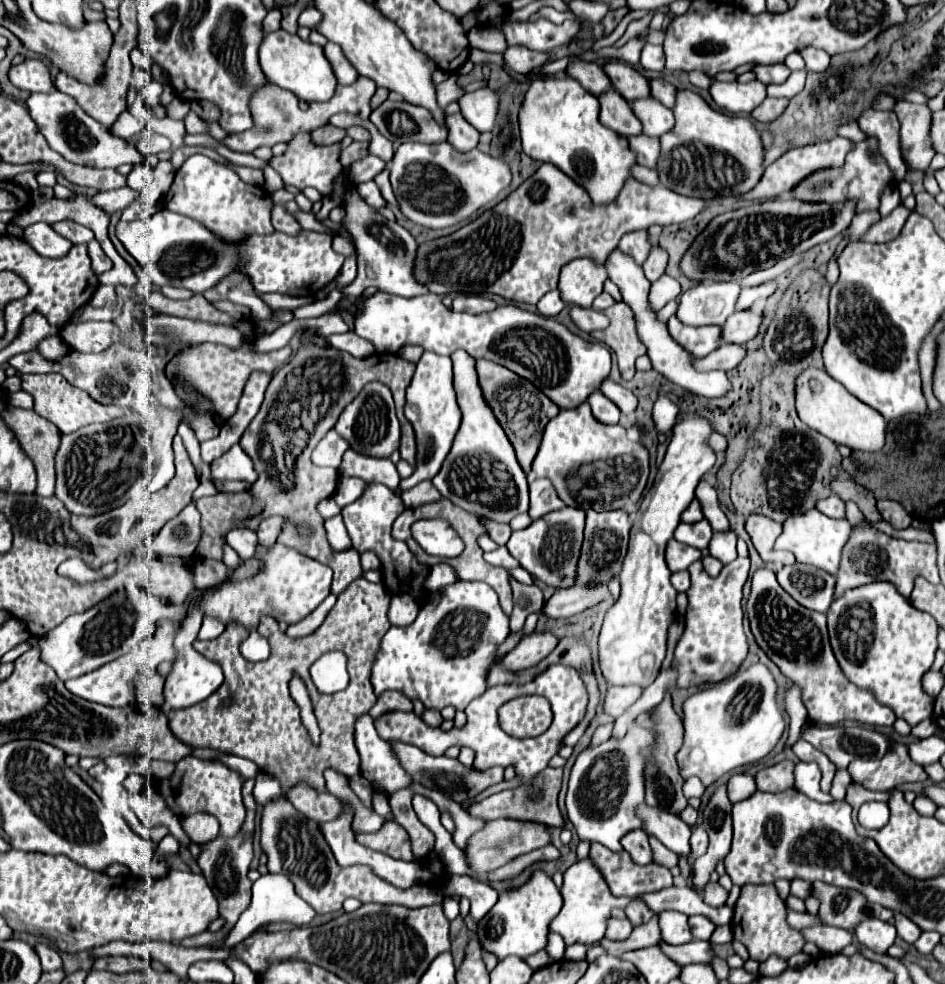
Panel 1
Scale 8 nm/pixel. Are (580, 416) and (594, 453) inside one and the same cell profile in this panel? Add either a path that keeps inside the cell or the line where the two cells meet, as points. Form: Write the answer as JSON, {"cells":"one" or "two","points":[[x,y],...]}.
{"cells":"one","points":[[582,428]]}

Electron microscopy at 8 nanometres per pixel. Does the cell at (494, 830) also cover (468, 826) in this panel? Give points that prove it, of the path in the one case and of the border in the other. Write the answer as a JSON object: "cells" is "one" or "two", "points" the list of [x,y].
{"cells":"two","points":[[464,850],[467,848],[467,845],[469,844],[471,837],[475,836],[475,833],[478,833],[479,831],[482,831],[485,828],[486,820]]}

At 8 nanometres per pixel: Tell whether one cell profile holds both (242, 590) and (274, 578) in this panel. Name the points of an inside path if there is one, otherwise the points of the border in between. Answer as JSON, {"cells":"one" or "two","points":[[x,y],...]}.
{"cells":"one","points":[[258,584]]}

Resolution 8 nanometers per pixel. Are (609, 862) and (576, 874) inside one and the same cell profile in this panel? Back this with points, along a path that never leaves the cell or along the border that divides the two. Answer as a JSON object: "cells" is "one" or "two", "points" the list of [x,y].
{"cells":"two","points":[[589,858],[593,859],[595,865],[598,865],[598,868],[602,870],[603,875],[606,877],[607,885],[609,885],[609,889],[611,891]]}

